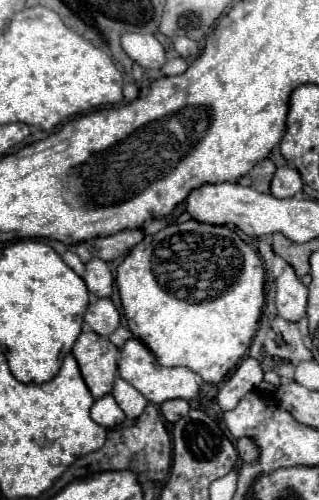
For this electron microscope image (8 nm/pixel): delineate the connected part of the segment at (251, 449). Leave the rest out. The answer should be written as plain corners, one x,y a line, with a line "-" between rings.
242,437
242,439
238,439
236,449
238,449
238,455
240,455
242,461
254,463
254,461
260,457
260,447
258,447
258,445
254,443
254,439
250,439
250,437

